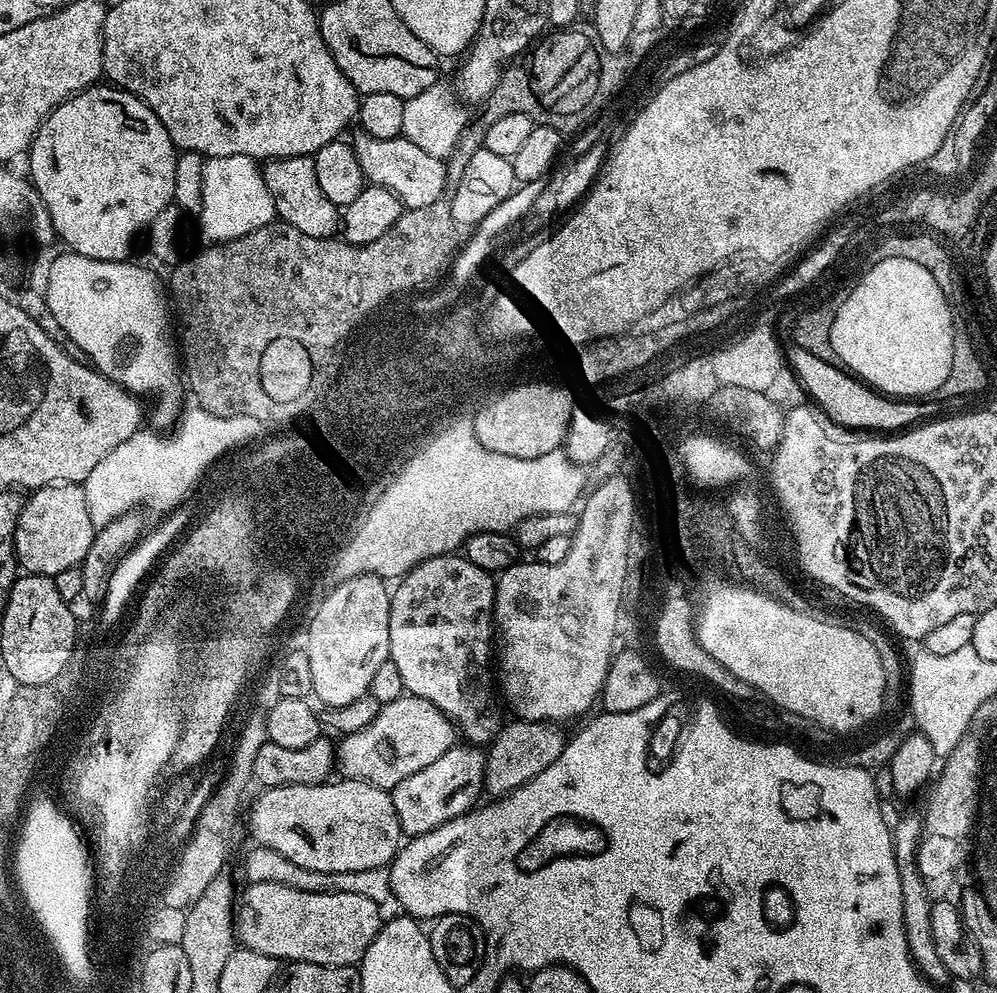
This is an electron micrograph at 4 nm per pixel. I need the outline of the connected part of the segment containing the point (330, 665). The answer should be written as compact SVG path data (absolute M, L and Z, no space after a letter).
M362 573L341 579L335 586L332 596L322 606L318 618L314 620L310 632L310 669L312 693L325 707L337 708L349 705L359 697L369 693L368 687L382 663L388 660L389 646L389 602L391 593L385 581L373 574Z

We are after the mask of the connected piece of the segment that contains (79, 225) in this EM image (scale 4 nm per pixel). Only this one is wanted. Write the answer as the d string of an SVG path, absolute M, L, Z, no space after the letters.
M107 86L108 88L100 87L85 88L77 96L72 96L69 100L62 101L54 111L45 116L43 124L40 125L40 129L36 132L36 137L32 139L32 147L26 153L29 172L27 172L27 175L30 177L32 187L35 188L36 193L42 198L42 202L50 214L57 237L61 241L65 240L68 243L65 245L71 251L82 254L86 258L94 258L95 260L128 260L131 257L132 243L135 242L136 235L139 232L141 235L141 233L147 230L150 222L154 222L155 216L167 204L173 203L174 166L176 165L178 149L173 144L170 134L166 134L166 126L162 126L162 122L158 122L154 110L150 110L150 106L146 106L138 97L124 91L122 88L115 86Z

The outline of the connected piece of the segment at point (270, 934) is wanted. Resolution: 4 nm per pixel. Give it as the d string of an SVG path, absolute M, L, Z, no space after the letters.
M274 881L249 883L234 905L234 936L243 947L272 956L277 962L314 962L356 966L380 932L381 905L365 895L306 893Z

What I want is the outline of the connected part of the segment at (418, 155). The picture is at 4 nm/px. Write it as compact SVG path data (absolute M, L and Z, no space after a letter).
M360 130L356 137L351 137L350 143L356 151L358 166L362 166L365 181L369 185L393 192L405 209L441 203L443 196L440 195L443 194L444 187L446 192L450 184L445 161L426 154L426 150L414 146L414 142L410 142L402 134L394 138L374 138Z

